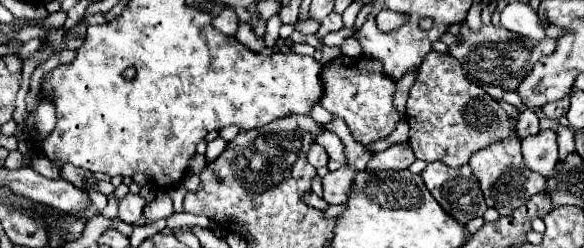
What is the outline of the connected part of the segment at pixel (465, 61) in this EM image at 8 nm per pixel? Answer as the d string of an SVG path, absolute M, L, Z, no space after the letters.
M463 23L457 37L459 37L459 45L449 45L449 55L455 55L455 59L459 59L459 63L463 65L463 71L467 71L467 79L483 87L493 99L501 99L505 91L515 91L517 85L531 73L533 65L541 57L551 55L557 47L557 43L549 37L545 37L543 41L523 39L523 35L515 35L495 25L487 25L481 27L479 31L471 31L469 25Z

